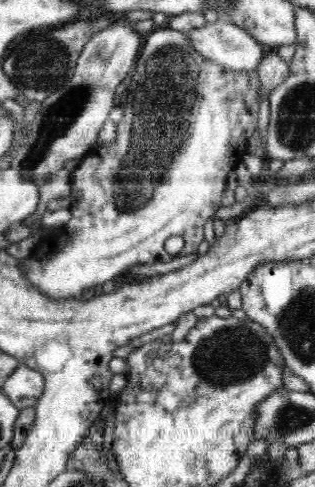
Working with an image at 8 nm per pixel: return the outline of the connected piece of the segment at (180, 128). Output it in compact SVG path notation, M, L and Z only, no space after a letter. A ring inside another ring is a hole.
M163 28L155 30L147 36L145 46L140 52L135 67L135 74L128 79L127 89L120 102L122 107L122 118L117 128L117 138L110 144L95 146L93 150L81 158L81 162L72 172L71 190L67 196L70 201L68 208L71 211L71 218L63 226L61 232L55 235L44 235L37 244L35 250L27 258L21 260L21 266L24 268L24 276L29 279L29 283L43 291L45 295L53 299L66 299L69 297L80 298L81 293L88 288L102 285L103 283L113 281L120 283L124 276L129 277L129 267L138 264L151 264L154 262L169 262L174 256L167 253L163 248L165 240L171 236L182 236L184 247L179 253L188 255L197 252L197 248L204 240L203 224L213 216L221 205L221 196L227 186L227 175L230 170L234 170L242 157L247 154L248 141L251 136L257 133L257 117L259 110L260 96L258 95L259 76L256 70L234 72L233 70L224 70L215 62L204 58L197 53L193 42L188 38L185 32Z

